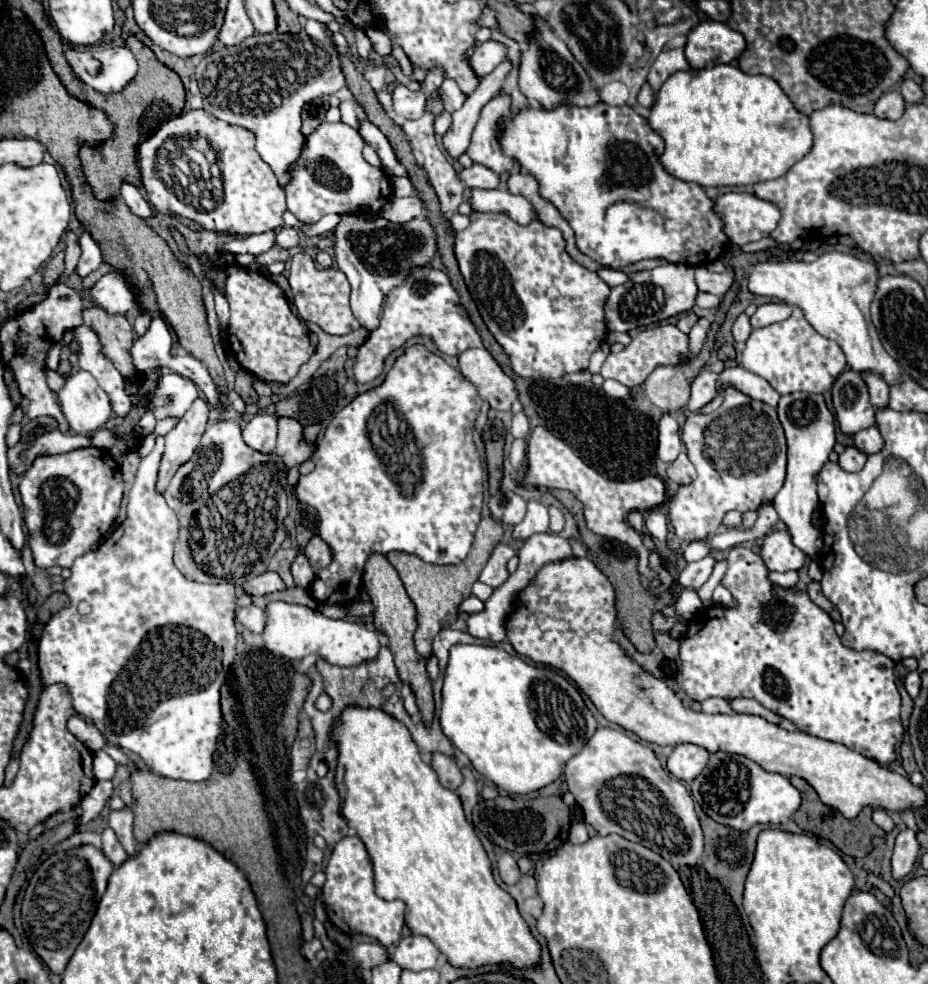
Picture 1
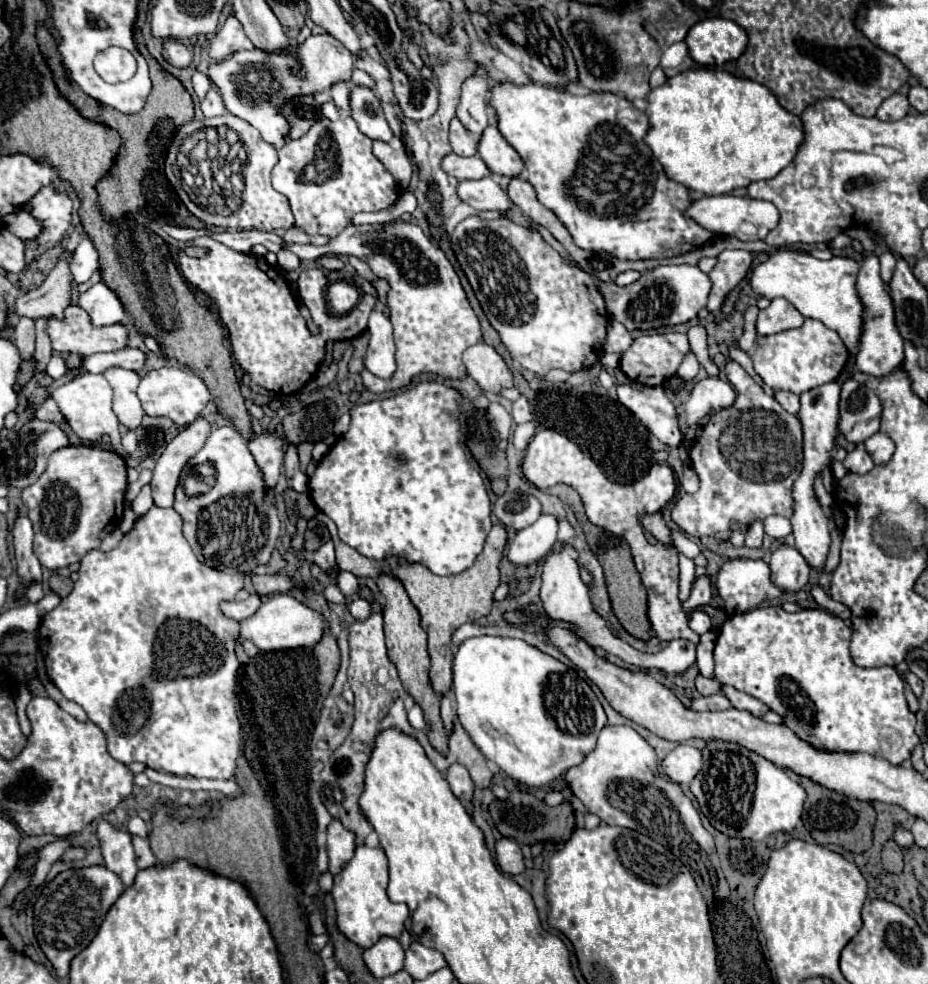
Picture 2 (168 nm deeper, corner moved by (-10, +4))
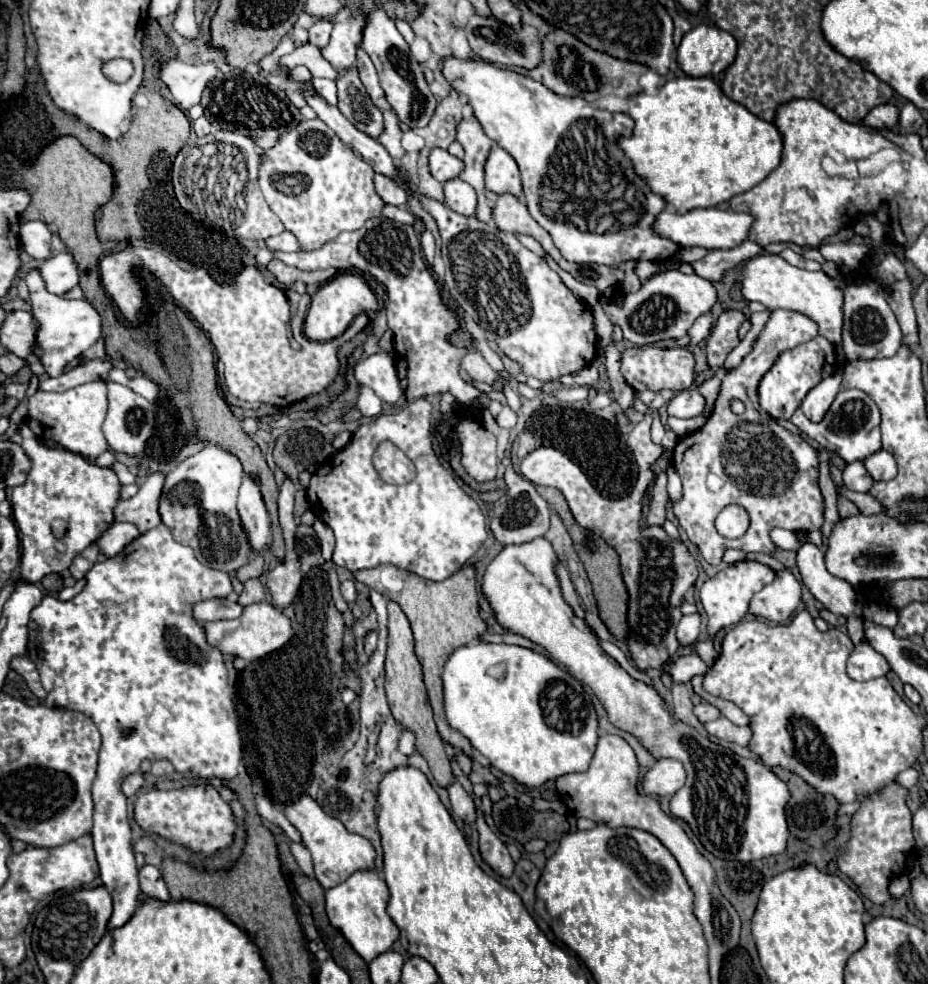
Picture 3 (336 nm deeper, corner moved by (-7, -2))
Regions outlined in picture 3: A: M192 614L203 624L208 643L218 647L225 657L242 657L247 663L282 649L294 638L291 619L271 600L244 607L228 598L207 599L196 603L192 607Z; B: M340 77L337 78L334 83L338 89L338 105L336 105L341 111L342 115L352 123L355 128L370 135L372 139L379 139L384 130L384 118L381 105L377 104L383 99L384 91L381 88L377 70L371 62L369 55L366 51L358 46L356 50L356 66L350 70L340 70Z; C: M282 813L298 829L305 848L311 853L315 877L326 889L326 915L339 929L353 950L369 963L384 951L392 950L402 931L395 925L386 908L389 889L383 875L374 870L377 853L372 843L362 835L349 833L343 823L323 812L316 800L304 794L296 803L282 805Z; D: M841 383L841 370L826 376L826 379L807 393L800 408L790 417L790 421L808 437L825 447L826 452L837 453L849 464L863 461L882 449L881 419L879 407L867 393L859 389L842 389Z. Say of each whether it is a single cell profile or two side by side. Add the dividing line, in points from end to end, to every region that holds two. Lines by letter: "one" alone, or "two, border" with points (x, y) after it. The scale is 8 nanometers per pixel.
A: two, border (244, 607), (242, 612), (235, 618), (212, 620), (203, 624)
B: two, border (355, 66), (360, 82), (371, 101), (376, 104)
C: two, border (373, 869), (362, 868), (355, 870), (339, 884), (326, 889)
D: two, border (840, 387), (832, 403), (818, 422), (813, 422), (800, 408)

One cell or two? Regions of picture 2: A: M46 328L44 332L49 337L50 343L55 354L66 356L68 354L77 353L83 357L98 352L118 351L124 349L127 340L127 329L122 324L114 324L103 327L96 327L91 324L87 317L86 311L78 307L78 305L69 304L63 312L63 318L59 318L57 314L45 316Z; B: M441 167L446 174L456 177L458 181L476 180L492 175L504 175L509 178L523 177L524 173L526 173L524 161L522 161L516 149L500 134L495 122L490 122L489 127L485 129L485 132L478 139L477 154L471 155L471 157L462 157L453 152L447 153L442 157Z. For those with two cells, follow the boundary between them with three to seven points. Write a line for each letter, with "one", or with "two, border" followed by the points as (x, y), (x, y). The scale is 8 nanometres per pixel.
A: one
B: two, border (477, 153), (485, 164), (492, 174)

